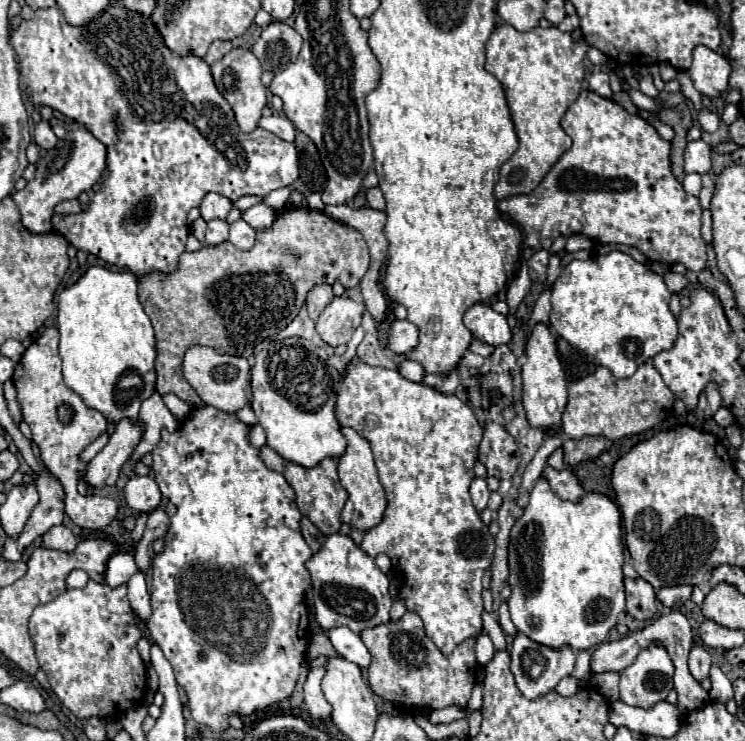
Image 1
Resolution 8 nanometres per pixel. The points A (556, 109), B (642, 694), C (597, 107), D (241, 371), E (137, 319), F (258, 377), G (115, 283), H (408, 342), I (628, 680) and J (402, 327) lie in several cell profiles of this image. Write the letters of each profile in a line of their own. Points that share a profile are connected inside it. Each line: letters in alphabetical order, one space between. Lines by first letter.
A
B I
C
D
E G
F
H J

